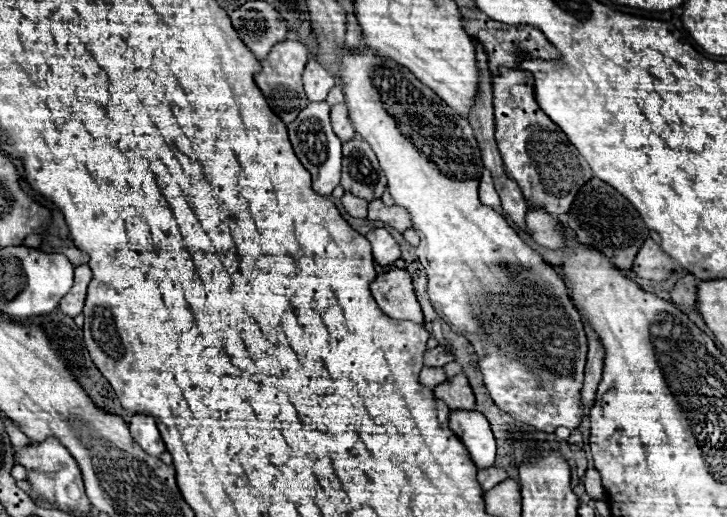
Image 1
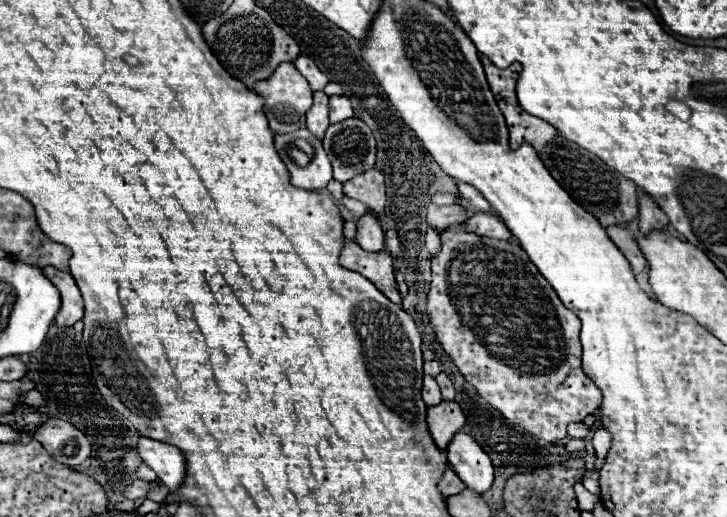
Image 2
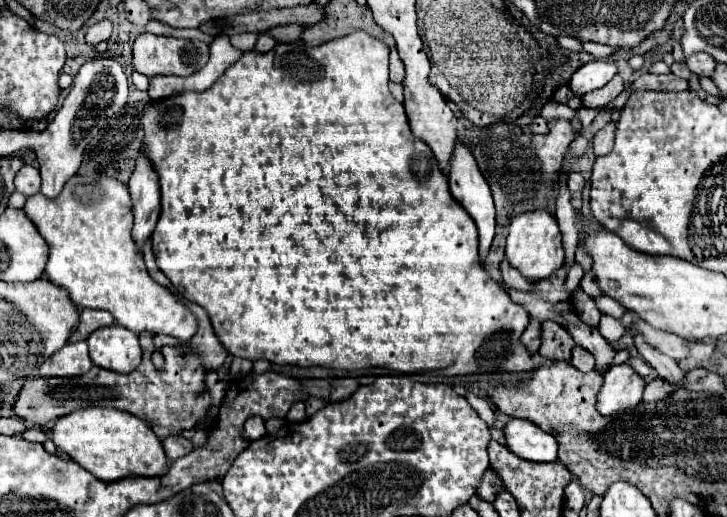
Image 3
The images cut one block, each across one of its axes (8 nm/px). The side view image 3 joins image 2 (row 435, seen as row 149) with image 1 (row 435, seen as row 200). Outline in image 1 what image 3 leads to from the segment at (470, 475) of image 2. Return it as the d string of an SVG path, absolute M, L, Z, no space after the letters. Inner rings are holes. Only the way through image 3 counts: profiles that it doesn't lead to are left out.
M454 410L454 414L450 414L450 428L464 442L478 468L494 466L496 442L490 430L490 422L484 414L476 410L470 410L470 414L464 410Z

